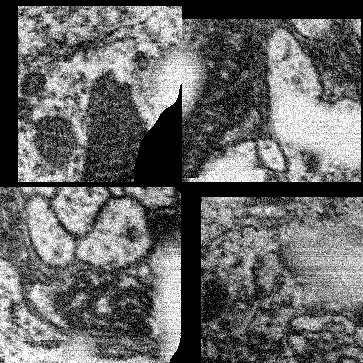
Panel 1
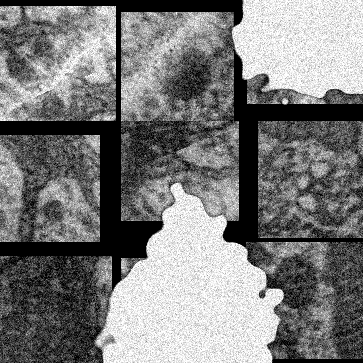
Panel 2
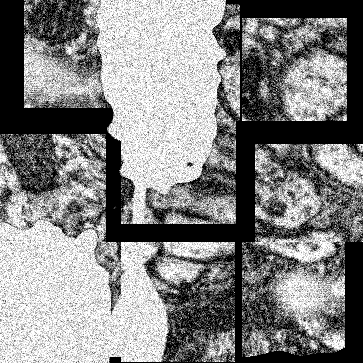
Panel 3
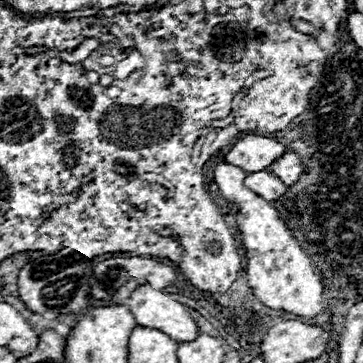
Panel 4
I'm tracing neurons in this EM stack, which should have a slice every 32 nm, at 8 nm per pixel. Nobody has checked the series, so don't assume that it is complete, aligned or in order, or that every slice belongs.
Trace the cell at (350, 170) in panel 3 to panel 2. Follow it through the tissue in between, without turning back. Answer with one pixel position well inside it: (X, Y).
(4, 12)

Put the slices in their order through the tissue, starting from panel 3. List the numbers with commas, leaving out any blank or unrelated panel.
3, 4, 1, 2

